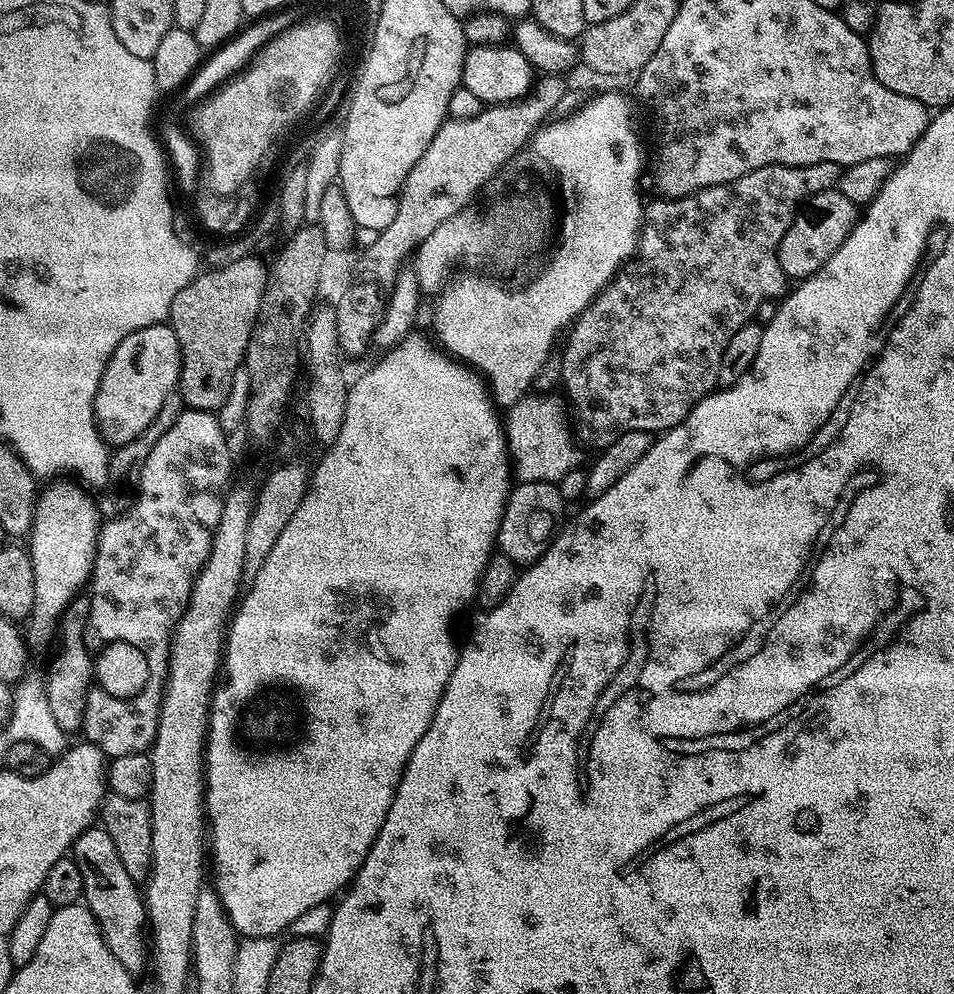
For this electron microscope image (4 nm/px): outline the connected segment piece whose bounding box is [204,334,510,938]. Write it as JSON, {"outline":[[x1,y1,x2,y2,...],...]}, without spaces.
{"outline":[[412,334,401,341,399,345,387,351,383,358,369,372,364,372,357,378,356,384,351,385,346,402,346,414,342,418,342,430,338,430,338,438,334,443,327,445,324,457,315,461,311,469,311,480,308,483,308,493,302,498,301,505,292,515,286,528,274,542,274,548,267,555,257,577,247,585,234,615,226,629,224,651,222,653,222,683,215,689,212,697,212,707,208,709,208,735,204,746,204,779,210,782,210,786,204,789,204,810,206,813,206,824,210,829,210,872,216,875,214,891,220,898,221,906,228,916,229,922,235,931,244,938,276,938,280,931,291,929,294,918,299,918,310,906,327,904,333,898,332,895,343,893,351,884,356,871,366,862,366,854,370,854,370,846,378,838,378,830,382,830,382,822,386,822,386,814,390,810,390,802,396,793,398,782,404,773,404,767,408,765,410,754,418,742,422,742,422,734,430,730,430,722,438,710,438,702,442,698,444,688,448,684,450,674,454,674,456,657,458,655,457,641,452,641,452,623,456,615,476,600,476,587,480,584,480,575,486,566,486,562,494,554,496,548,496,535,498,526,502,522,504,507,508,501,510,483,510,457,508,455,508,441,504,434,501,417,496,417,497,409,488,391,485,381,473,369,461,364,458,360,446,355,431,343,427,344,418,334]]}

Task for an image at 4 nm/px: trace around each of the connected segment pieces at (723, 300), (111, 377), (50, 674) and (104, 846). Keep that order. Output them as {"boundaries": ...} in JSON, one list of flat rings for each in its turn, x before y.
{"boundaries":[[[814,162,810,166,786,166,785,164,762,166,758,170,750,170,750,174,742,174,742,178,729,184,703,188,689,196,656,198,653,204,649,203,645,207,644,222,640,229,640,243,636,245,636,255,616,273,616,277,592,301,592,305,576,319,576,323,567,329,566,339,563,341,563,344,565,343,564,356,559,357,560,384,565,394,568,395,569,402,573,404,572,412,576,415,574,436,585,449,588,447,599,450,610,446,614,438,630,430,663,434,668,429,681,424,690,414,692,407,703,396,709,396,720,384,718,366,722,366,722,353,726,351,730,338,734,338,735,332,742,330,742,326,753,323,755,316,752,315,767,300,774,299,775,301,783,297,789,287,789,277,784,275,782,266,778,262,778,246,786,230,790,230,796,213,811,196,839,185,841,171,841,165,834,162]],[[171,323,146,324,129,331,128,337,114,350,106,370,102,374,102,382,98,386,95,410,96,424,100,433,109,445,119,446,126,442,134,442,150,422,154,422,154,414,166,402,168,393,177,391,180,382,180,343,174,334]],[[76,594,67,604,64,615,58,625,58,640,60,649,52,660,48,672,44,676,44,689,46,690,46,702,50,702,50,710,54,713,58,726,62,726,65,734,79,733,84,726,84,702,89,694,92,678,92,664,88,658,88,650,84,646,84,632,86,633,86,621,88,619,89,597]],[[102,827,87,828,78,834,72,844,70,860,74,865,75,875,84,879,83,903,94,914,102,938,106,946,110,946,110,954,114,954,114,958,118,958,118,962,122,962,128,972,139,973,139,968,146,964,144,897,137,881,132,880,130,874,126,874,122,858,118,858,118,850,114,850,114,838,110,838,110,834,106,834]]]}

